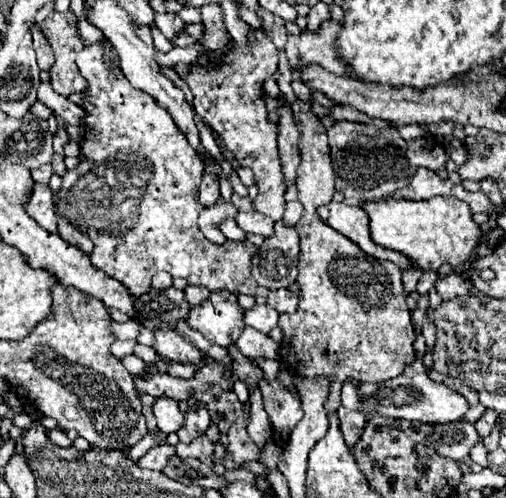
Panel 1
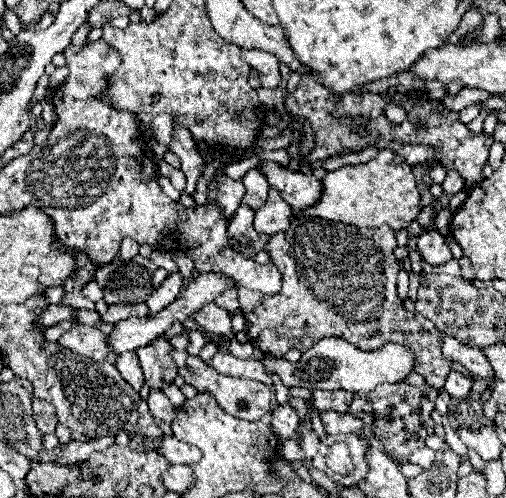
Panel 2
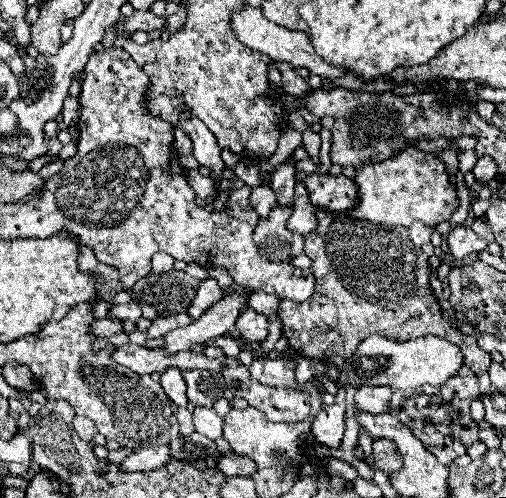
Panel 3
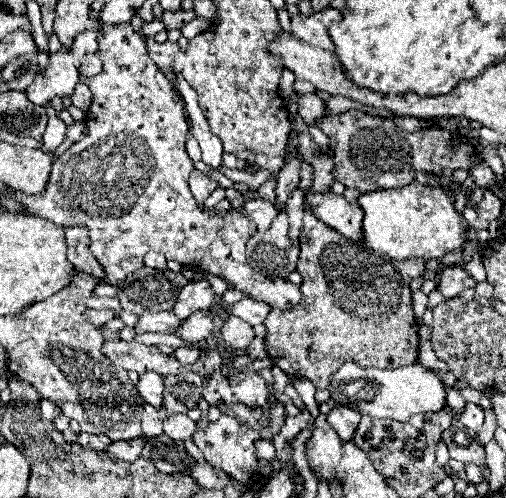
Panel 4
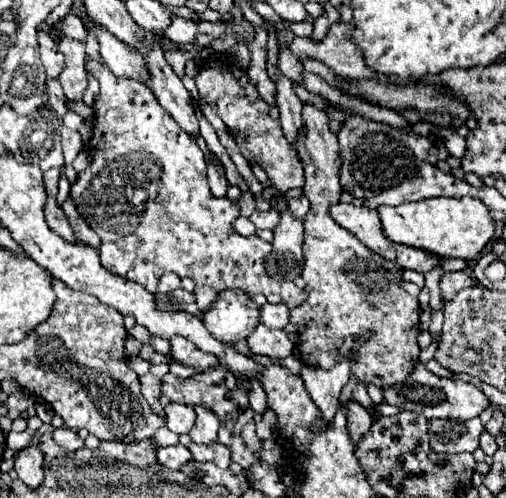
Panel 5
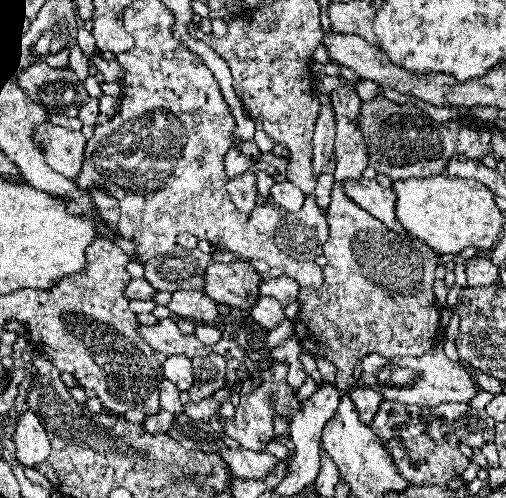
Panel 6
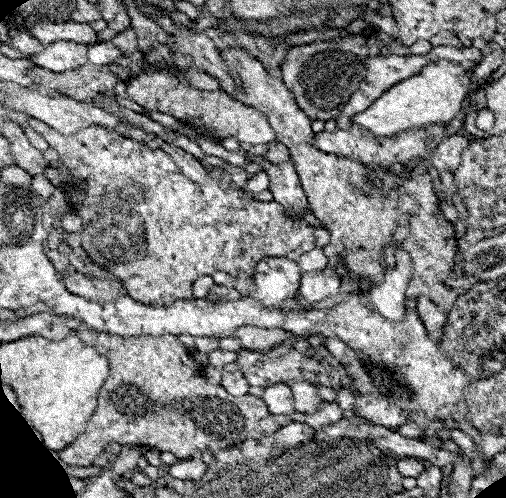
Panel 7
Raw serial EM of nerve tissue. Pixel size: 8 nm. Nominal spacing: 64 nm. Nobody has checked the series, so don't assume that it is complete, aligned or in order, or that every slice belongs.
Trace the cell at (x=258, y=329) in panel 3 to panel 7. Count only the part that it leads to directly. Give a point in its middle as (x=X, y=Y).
(x=324, y=284)

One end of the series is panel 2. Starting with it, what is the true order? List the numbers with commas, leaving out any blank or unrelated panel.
2, 3, 4, 6, 1, 5, 7

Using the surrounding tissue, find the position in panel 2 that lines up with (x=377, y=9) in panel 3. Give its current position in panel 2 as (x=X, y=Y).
(x=361, y=11)

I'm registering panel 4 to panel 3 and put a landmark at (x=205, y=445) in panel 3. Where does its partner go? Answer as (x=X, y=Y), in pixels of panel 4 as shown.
(x=171, y=446)

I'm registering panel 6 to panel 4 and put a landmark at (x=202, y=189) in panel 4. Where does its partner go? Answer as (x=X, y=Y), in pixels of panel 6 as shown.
(x=232, y=169)

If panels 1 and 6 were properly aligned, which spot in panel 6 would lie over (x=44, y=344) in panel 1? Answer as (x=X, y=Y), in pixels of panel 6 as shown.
(x=66, y=298)

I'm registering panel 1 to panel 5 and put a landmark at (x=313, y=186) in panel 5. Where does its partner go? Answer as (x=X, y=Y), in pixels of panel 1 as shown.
(x=305, y=188)

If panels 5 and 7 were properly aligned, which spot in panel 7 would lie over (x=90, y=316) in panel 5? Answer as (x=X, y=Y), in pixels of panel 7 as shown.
(x=148, y=351)

